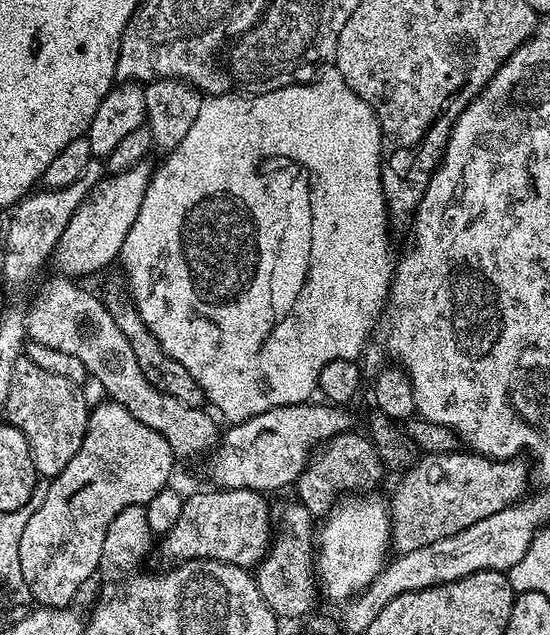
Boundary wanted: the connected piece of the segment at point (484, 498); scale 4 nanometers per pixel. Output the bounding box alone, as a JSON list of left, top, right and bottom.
[390,452,530,554]

